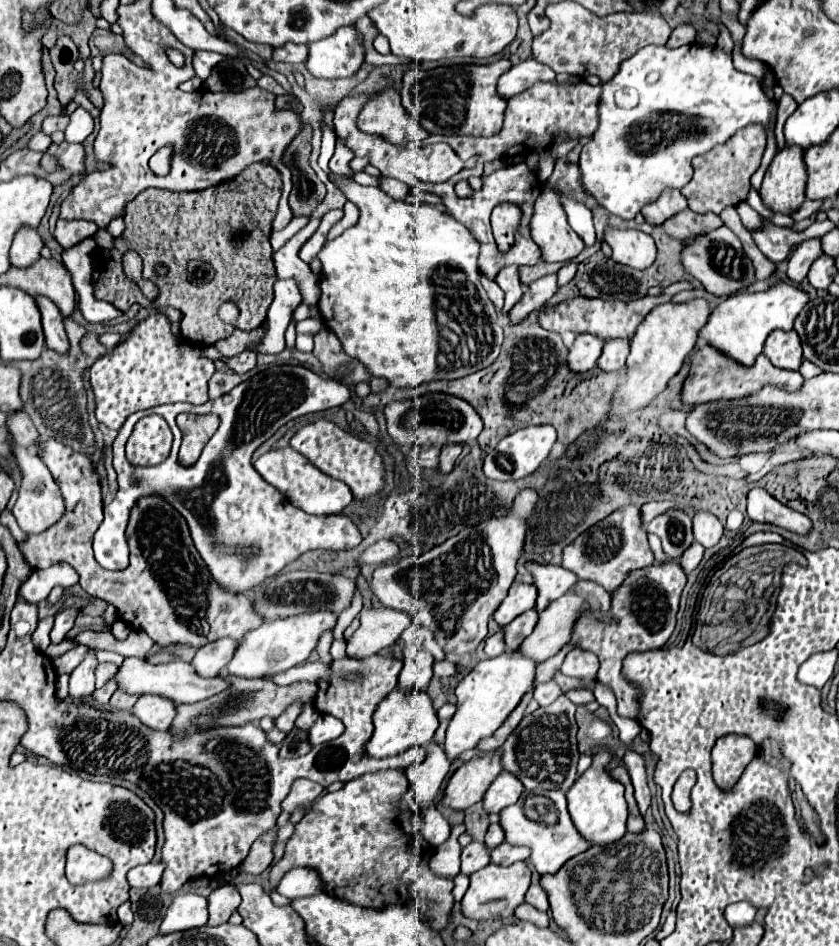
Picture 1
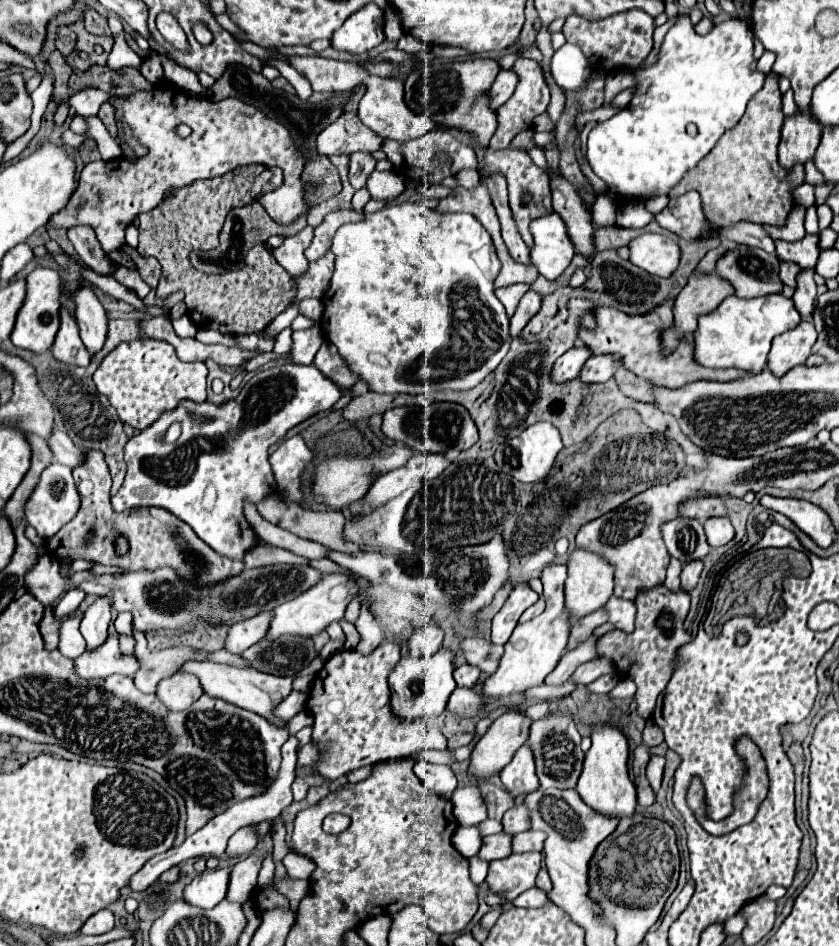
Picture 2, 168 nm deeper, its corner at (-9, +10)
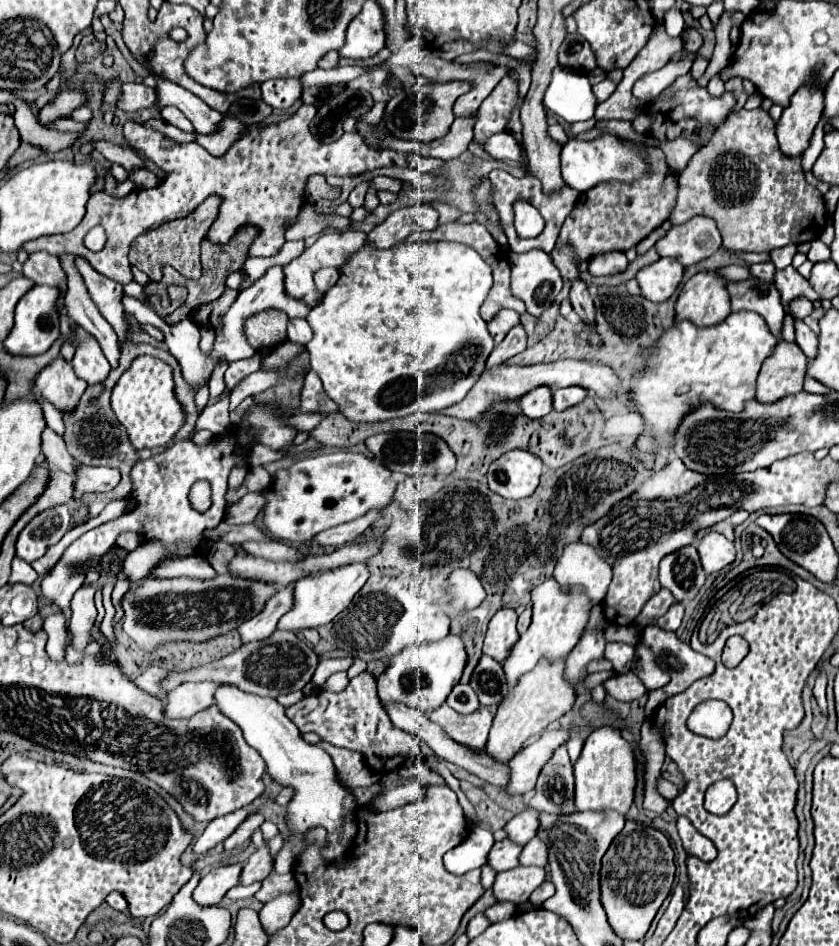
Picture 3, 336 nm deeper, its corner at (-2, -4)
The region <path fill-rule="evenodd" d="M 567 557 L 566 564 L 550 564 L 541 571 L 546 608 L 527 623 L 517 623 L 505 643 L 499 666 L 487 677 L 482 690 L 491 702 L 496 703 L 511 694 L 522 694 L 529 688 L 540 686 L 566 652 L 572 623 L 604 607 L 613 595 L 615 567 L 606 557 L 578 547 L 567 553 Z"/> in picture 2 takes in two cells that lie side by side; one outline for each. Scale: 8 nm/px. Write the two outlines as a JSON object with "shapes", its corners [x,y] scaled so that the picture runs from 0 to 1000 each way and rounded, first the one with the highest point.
{"shapes":[[[[687,578],[676,585],[676,611],[672,615],[672,642],[679,648],[679,659],[709,647],[723,638],[732,625],[732,596],[713,585]]],[[[669,595],[656,596],[647,600],[644,611],[651,643],[645,650],[638,651],[628,659],[616,659],[609,673],[602,680],[601,691],[595,699],[595,704],[590,711],[580,716],[574,729],[577,736],[584,738],[585,742],[591,743],[609,734],[622,734],[631,727],[644,725],[675,689],[682,664],[679,648],[676,648],[672,642],[672,615],[676,611],[676,598]]]]}

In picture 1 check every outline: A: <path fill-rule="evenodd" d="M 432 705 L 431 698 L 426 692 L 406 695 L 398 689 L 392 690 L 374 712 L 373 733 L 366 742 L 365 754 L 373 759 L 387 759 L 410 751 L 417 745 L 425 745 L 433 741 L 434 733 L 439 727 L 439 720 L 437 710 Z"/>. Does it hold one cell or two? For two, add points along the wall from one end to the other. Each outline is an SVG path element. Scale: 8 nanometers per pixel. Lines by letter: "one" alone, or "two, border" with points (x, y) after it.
A: one

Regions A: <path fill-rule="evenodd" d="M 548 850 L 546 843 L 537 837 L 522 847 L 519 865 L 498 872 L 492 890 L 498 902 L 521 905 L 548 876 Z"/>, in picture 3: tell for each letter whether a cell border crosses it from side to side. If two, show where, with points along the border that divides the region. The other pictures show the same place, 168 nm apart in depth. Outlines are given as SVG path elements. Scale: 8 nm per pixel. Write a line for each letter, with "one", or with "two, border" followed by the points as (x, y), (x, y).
A: two, border (519, 865), (533, 864), (546, 868)

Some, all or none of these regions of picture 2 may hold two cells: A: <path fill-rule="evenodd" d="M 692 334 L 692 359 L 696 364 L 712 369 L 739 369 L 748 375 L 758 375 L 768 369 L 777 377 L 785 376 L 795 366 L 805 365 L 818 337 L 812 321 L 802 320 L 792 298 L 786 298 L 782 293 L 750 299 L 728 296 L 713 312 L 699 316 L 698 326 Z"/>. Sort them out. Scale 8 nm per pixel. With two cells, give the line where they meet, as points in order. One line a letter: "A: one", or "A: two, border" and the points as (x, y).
A: two, border (802, 321), (779, 333), (771, 341), (765, 365), (766, 368)

